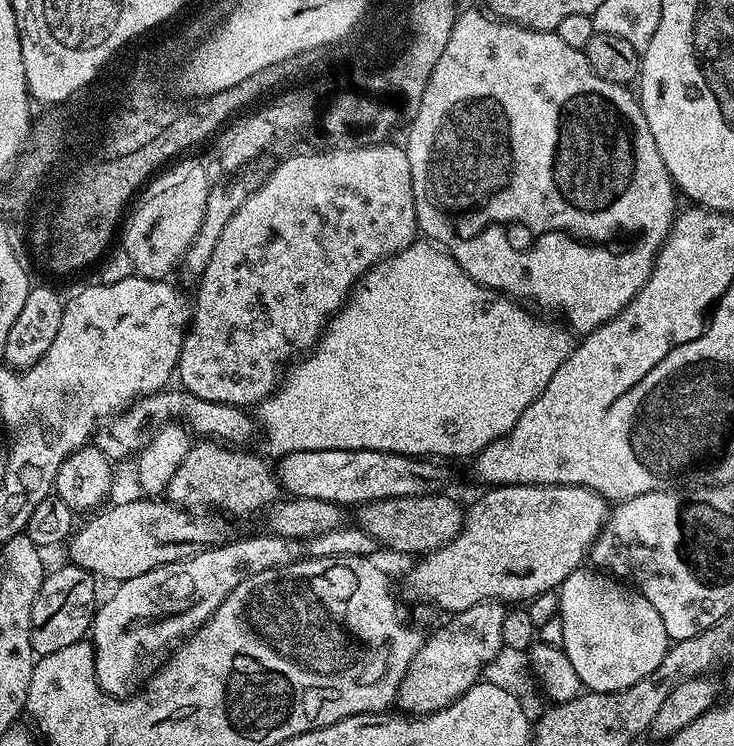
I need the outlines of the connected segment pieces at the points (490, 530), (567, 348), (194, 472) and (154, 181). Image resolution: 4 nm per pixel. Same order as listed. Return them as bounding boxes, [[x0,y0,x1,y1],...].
[[408,484,610,614],[258,238,574,458],[172,438,282,516],[122,158,210,280]]

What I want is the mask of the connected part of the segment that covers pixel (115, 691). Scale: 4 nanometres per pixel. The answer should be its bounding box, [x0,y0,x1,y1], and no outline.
[90,535,301,698]

